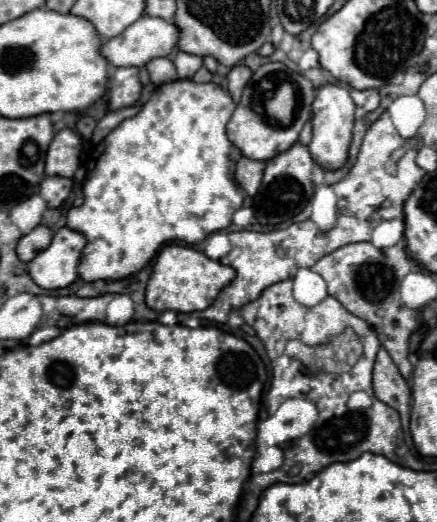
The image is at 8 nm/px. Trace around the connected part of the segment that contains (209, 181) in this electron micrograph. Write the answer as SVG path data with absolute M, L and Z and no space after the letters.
M172 80L172 82L166 82L166 84L160 84L150 100L142 106L142 110L124 120L118 128L114 128L100 144L92 146L90 154L88 154L88 162L86 162L86 168L88 168L88 176L86 176L86 182L84 182L84 204L80 208L70 208L68 212L68 222L66 226L72 228L72 230L78 230L86 236L88 244L82 252L82 260L78 264L78 272L80 276L86 280L86 282L96 282L96 280L118 280L118 278L126 278L134 272L138 272L140 268L144 268L152 258L154 254L160 250L162 244L170 242L170 240L182 240L182 242L188 242L188 244L198 244L202 242L208 234L216 232L216 230L224 230L230 226L232 222L232 214L242 206L242 200L244 200L244 190L240 188L240 184L236 182L234 178L234 170L236 170L236 160L240 158L240 150L228 140L226 136L226 122L228 118L232 116L236 108L236 102L232 100L232 96L218 84L214 82L208 82L208 84L196 84L194 80Z

